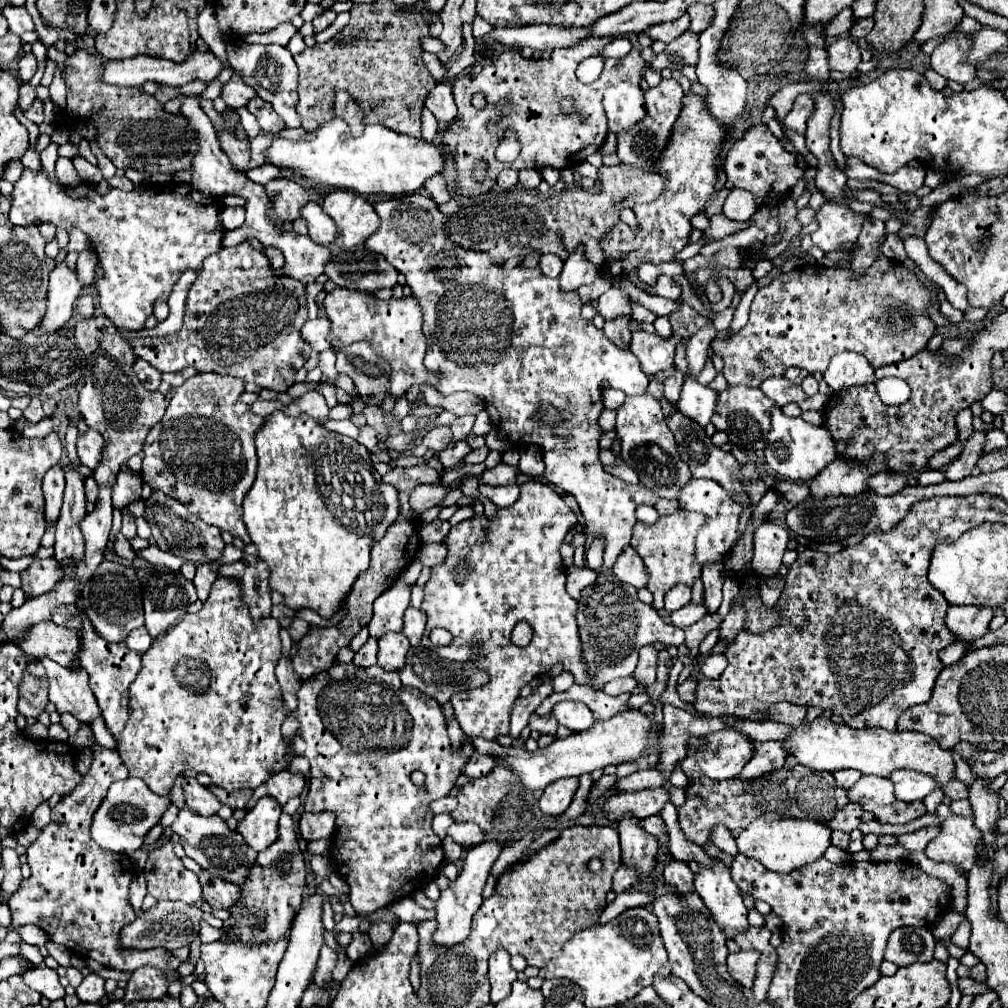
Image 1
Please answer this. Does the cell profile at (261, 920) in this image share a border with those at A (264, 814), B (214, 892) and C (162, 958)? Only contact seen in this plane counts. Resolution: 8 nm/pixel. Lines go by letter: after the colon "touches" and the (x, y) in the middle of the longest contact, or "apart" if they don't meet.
A: touches (276, 837)
B: touches (240, 899)
C: apart

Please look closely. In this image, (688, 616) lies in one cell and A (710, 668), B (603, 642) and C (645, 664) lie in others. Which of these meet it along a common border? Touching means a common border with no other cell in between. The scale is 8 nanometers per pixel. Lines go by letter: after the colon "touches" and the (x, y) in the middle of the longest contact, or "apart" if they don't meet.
A: apart
B: touches (677, 627)
C: apart

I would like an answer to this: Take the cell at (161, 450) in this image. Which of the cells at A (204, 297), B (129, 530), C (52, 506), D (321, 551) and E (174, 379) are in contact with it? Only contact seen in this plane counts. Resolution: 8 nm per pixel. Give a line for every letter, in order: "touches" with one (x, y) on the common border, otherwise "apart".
A: touches (223, 374)
B: apart
C: apart
D: touches (254, 477)
E: touches (186, 380)

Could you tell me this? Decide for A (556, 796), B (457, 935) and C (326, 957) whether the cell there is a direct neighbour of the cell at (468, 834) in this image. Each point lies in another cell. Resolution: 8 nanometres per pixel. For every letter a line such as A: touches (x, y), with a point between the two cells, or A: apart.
A: apart
B: touches (477, 844)
C: apart

